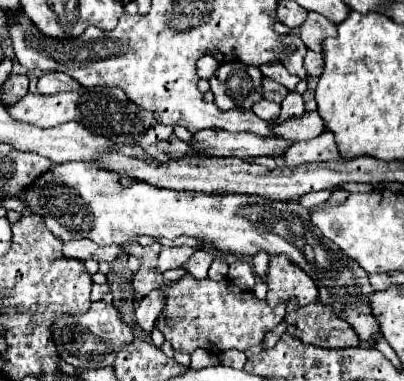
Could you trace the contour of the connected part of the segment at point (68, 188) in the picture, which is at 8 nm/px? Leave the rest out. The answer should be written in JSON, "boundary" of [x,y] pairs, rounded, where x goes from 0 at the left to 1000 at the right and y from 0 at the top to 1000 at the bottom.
{"boundary":[[[228,428],[134,433],[104,470],[94,470],[94,480],[84,480],[84,491],[64,491],[50,522],[74,538],[79,559],[104,564],[124,606],[153,633],[228,627],[243,643],[302,643],[342,617],[406,627],[460,617],[495,627],[520,654],[594,680],[629,675],[644,659],[668,675],[708,669],[718,690],[738,696],[777,732],[787,785],[822,806],[827,827],[856,837],[896,900],[926,911],[931,890],[946,879],[941,848],[916,811],[916,774],[931,764],[911,738],[911,717],[777,601],[767,554],[738,528],[673,528],[639,512],[426,501],[351,475],[307,496],[282,454],[252,449]]]}

